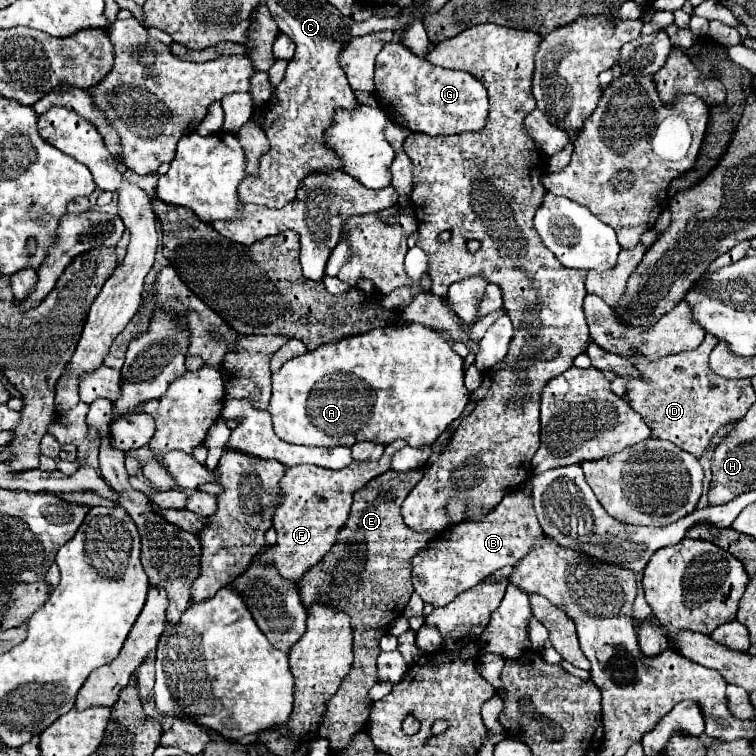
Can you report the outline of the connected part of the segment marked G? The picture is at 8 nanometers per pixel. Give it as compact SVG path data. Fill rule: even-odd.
M390 41L376 57L374 97L390 121L426 135L458 135L480 131L488 121L488 97L484 85L466 71L434 67L414 57L398 41Z

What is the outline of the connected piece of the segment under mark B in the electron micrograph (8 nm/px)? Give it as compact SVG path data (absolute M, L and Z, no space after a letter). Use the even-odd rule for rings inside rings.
M522 491L508 493L490 515L476 523L462 521L436 533L428 545L410 559L414 589L424 603L444 607L462 591L484 581L490 573L520 561L530 551L530 545L538 541L538 537L542 537L542 529L536 519L532 495Z

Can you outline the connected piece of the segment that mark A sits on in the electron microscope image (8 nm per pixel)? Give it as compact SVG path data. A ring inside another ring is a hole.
M410 323L378 327L364 335L324 343L314 351L286 361L278 373L272 373L268 413L272 415L276 435L288 443L352 447L358 441L388 445L396 439L404 439L408 445L418 447L434 443L440 433L460 417L468 401L470 391L464 387L462 357L454 353L450 343L434 329Z

